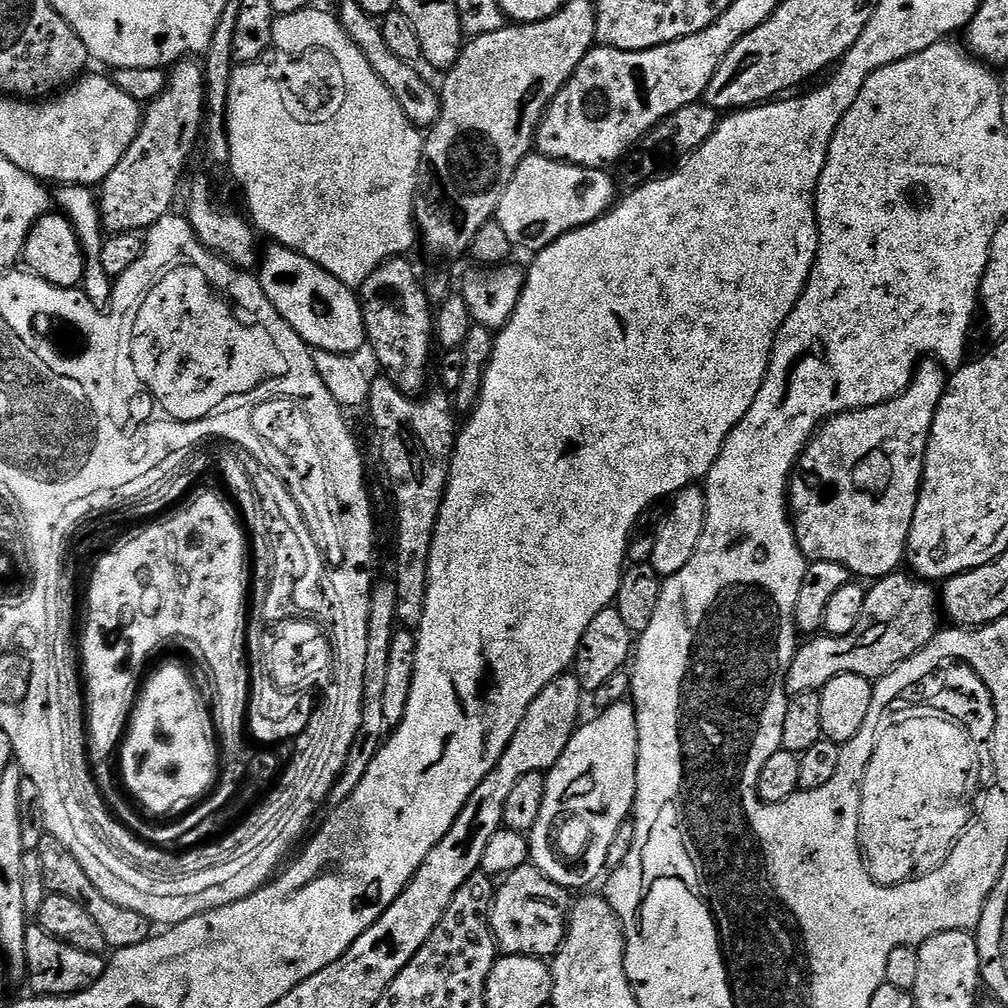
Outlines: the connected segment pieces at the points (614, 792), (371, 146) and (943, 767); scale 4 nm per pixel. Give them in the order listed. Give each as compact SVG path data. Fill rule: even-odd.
M631 703L612 704L597 720L581 723L570 738L562 758L546 772L546 798L542 798L542 814L530 833L530 860L535 868L558 886L569 890L584 888L600 875L605 875L610 842L618 828L633 815L636 803L636 755L638 726L636 709Z
M319 6L303 8L297 12L291 12L285 16L277 15L274 26L272 27L272 49L265 52L260 59L250 62L249 64L236 64L232 69L232 76L228 80L228 106L226 109L228 115L228 128L226 127L226 135L228 138L228 159L227 163L232 164L232 172L236 175L238 183L244 187L244 200L248 203L246 209L247 215L250 217L251 223L255 225L261 233L264 232L269 236L269 241L281 244L284 248L294 250L298 254L302 254L306 258L310 258L318 266L322 266L334 278L338 278L342 283L349 286L359 286L363 284L366 278L370 278L370 274L374 274L374 270L378 270L378 266L382 266L382 262L386 262L392 256L403 256L411 253L411 248L418 244L418 225L416 222L416 206L418 197L416 197L416 184L418 188L418 177L422 172L424 163L424 136L421 129L415 128L410 122L410 118L406 118L406 114L402 110L402 106L398 106L398 102L394 98L394 94L386 86L386 82L382 82L382 78L378 78L378 74L370 66L370 62L366 62L366 58L362 54L362 50L358 48L355 42L348 36L344 27L340 25L339 19L335 15L332 16L328 12L323 12Z
M912 720L898 728L880 730L874 758L870 758L870 766L864 771L858 818L858 824L864 824L860 844L869 852L867 859L877 881L895 883L942 862L952 838L964 828L964 820L968 820L968 800L972 800L975 780L985 775L986 765L978 756L980 752L970 750L968 738L958 728L940 720ZM896 768L904 768L904 776L896 776Z

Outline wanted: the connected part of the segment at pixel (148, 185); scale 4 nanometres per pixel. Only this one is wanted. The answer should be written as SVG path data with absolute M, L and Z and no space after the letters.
M185 58L171 65L168 86L158 98L147 101L134 142L110 170L98 192L100 217L105 229L138 232L155 226L173 211L176 191L188 164L188 155L200 140L200 123L206 113L206 68L199 59Z

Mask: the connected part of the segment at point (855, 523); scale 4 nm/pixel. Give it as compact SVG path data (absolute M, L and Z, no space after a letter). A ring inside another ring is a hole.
M925 358L920 361L914 373L911 386L901 396L895 396L893 400L888 400L878 406L858 408L855 412L842 412L839 416L834 416L831 420L826 420L820 425L816 435L808 441L808 446L801 454L799 462L796 463L790 481L792 527L796 530L796 540L800 544L800 549L804 551L809 561L836 561L846 566L853 577L864 578L860 576L869 576L869 581L872 582L879 580L882 576L891 576L903 565L900 564L903 560L905 563L910 526L914 522L914 510L918 506L920 483L924 481L924 455L928 449L928 439L932 433L934 414L938 410L940 400L944 397L944 390L948 386L948 382L949 377L946 375L944 365L935 358Z

